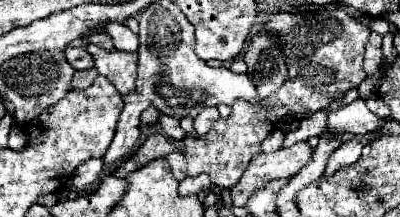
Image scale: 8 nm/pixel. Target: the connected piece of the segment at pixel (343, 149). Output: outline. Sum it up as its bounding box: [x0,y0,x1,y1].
[323,138,367,178]

